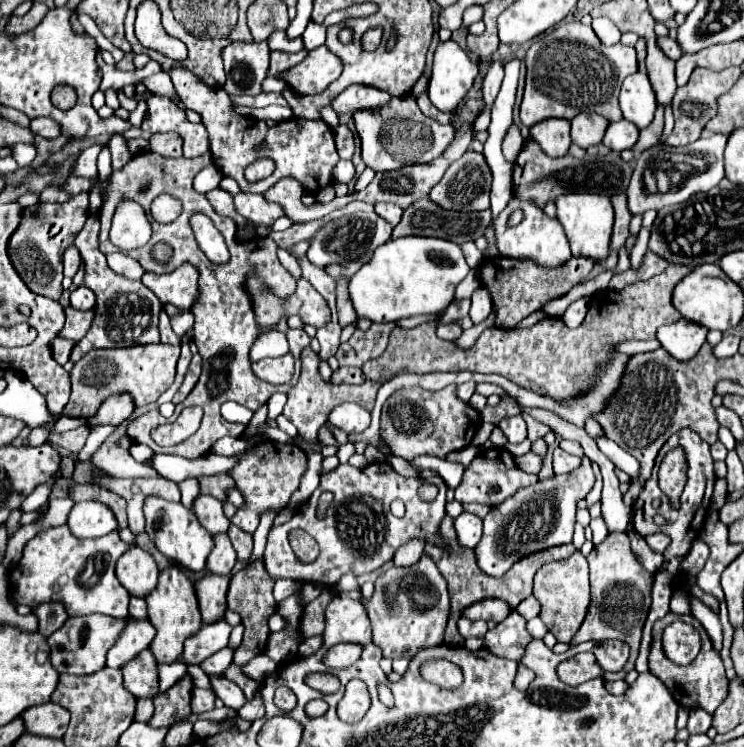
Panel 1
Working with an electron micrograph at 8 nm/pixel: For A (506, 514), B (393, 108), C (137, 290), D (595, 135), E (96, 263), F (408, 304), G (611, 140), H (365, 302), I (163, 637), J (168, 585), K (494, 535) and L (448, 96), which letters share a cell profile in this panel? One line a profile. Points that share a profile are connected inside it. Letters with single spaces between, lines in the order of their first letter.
A K
B
C E
D
F H
G
I J
L

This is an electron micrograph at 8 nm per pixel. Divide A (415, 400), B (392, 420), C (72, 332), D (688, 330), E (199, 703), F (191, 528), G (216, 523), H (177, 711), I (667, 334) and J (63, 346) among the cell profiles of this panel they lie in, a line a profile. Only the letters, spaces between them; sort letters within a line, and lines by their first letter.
A B
C
D I
E
F
G
H
J

